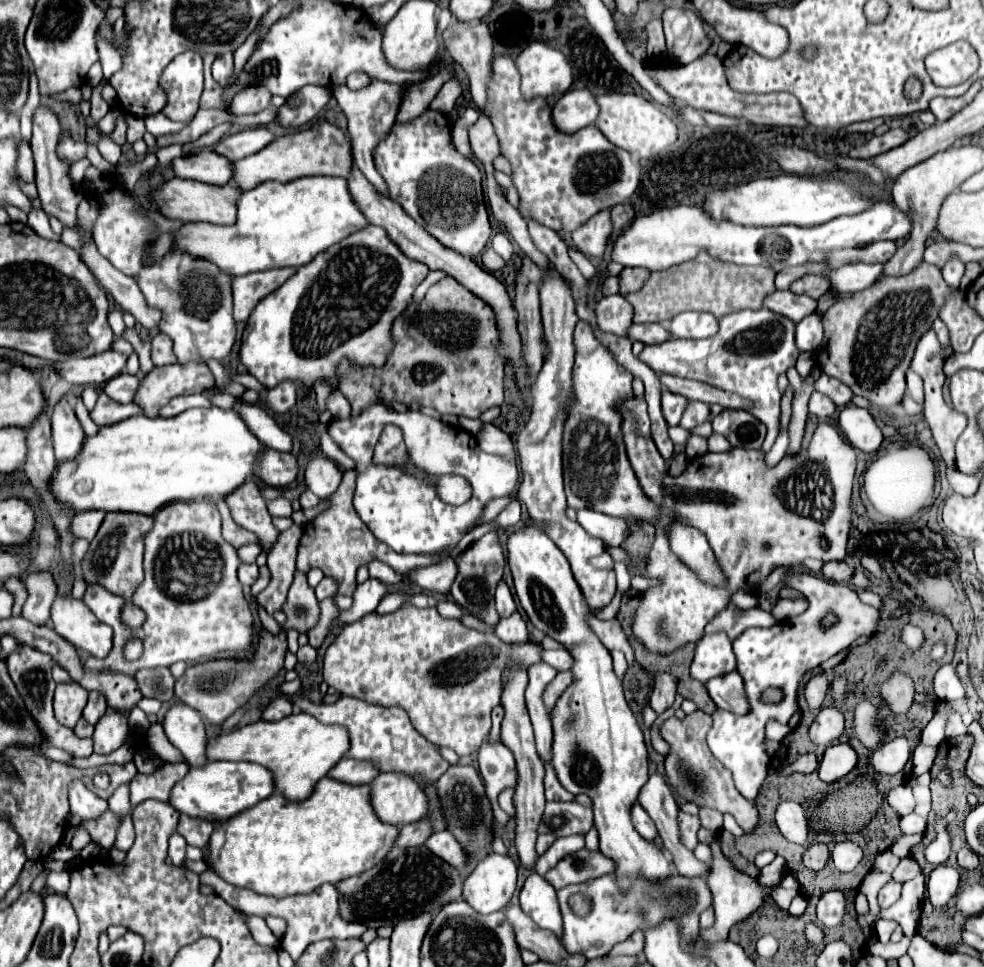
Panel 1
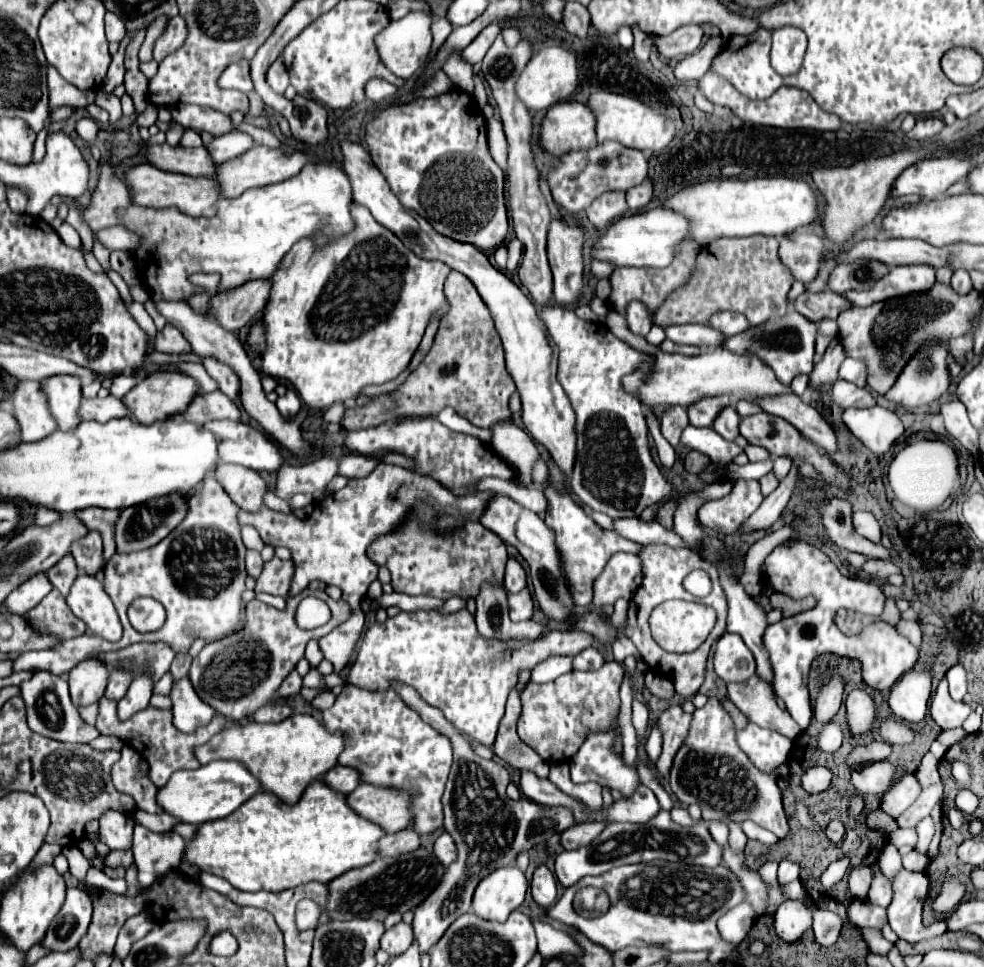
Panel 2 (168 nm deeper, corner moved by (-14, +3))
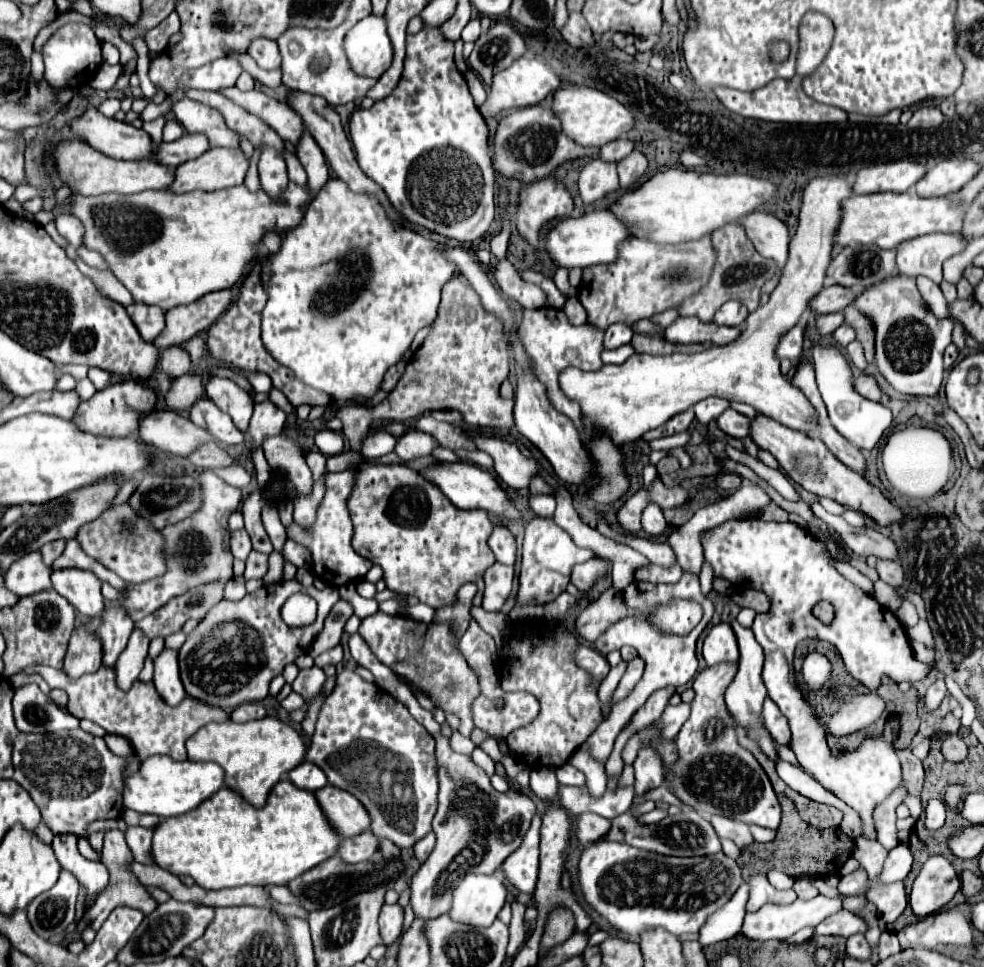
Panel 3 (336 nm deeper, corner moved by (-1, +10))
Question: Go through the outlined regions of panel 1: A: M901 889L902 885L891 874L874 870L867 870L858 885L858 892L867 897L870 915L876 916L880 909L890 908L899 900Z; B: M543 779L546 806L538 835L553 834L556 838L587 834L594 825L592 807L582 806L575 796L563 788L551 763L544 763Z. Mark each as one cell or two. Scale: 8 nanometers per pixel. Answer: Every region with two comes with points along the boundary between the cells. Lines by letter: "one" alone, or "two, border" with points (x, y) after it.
A: two, border (891, 879), (877, 893), (876, 900), (880, 908)
B: two, border (546, 801), (560, 800), (574, 801)

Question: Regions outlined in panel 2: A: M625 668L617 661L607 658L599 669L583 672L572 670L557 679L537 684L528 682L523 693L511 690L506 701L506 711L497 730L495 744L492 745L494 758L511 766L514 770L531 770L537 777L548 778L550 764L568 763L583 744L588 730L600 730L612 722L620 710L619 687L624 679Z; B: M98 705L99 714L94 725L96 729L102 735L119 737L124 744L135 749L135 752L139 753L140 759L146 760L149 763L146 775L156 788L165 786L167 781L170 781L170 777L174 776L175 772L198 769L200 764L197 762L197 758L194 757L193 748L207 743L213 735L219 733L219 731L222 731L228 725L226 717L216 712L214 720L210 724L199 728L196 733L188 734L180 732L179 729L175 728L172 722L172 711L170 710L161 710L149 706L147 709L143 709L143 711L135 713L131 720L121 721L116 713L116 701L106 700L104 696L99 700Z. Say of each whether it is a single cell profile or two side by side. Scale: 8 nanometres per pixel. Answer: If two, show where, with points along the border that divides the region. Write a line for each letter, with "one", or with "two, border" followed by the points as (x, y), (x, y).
A: two, border (520, 694), (521, 709), (515, 726), (517, 734), (549, 764)
B: one

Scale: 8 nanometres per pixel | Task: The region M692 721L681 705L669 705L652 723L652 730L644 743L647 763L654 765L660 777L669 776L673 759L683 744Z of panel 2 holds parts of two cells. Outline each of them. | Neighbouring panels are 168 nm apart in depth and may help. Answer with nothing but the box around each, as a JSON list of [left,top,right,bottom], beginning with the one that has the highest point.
[[654,705,692,777],[644,721,662,765]]

